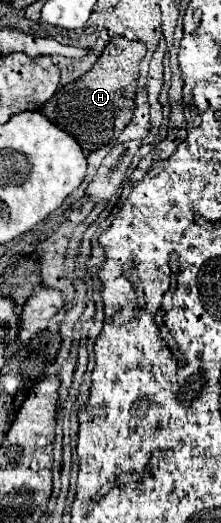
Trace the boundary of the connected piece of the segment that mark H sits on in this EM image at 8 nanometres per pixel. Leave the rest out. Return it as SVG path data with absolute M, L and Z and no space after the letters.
M113 38L95 66L83 74L79 80L65 84L57 90L57 94L47 100L41 108L41 114L47 116L57 128L65 130L73 136L83 152L93 152L113 140L123 132L125 124L131 122L135 112L135 94L137 94L137 78L139 64L145 56L143 42L129 42L125 38Z

